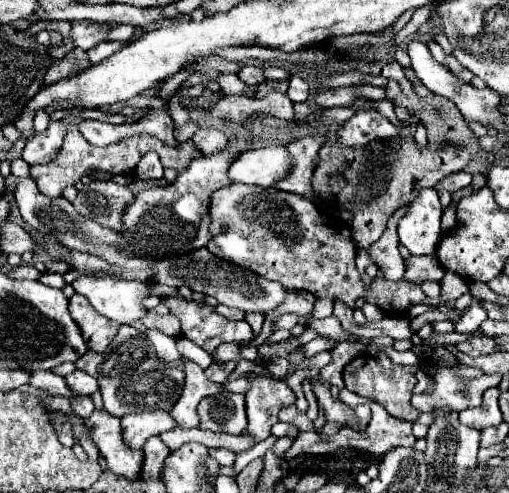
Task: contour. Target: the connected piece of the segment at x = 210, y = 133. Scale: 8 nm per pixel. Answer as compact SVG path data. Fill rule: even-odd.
M200 127L192 141L198 145L202 153L214 153L214 149L224 149L228 143L228 137L216 129L216 127Z

